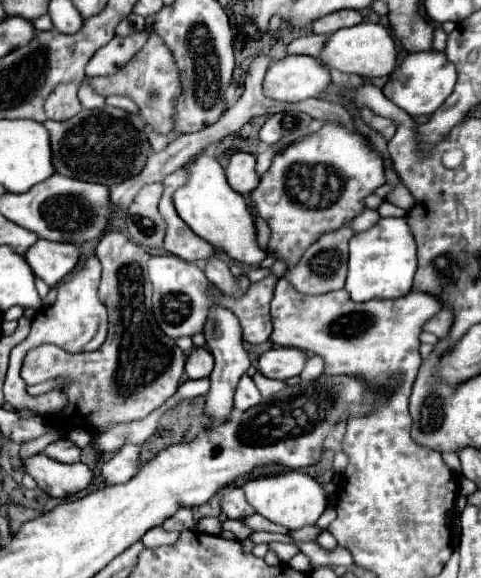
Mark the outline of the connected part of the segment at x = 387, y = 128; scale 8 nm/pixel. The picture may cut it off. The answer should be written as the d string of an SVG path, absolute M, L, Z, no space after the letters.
M360 108L360 114L362 114L362 120L364 120L370 128L378 130L386 140L390 140L390 138L396 134L396 122L394 122L394 120L384 118L384 116L376 116L370 108Z

